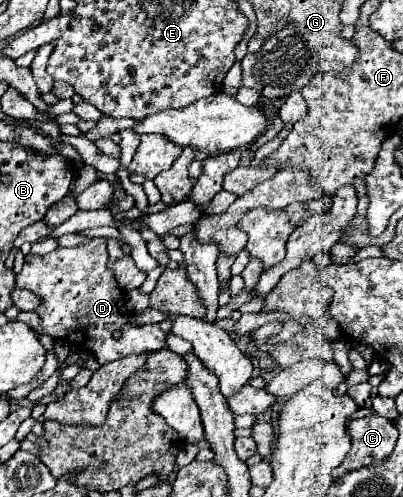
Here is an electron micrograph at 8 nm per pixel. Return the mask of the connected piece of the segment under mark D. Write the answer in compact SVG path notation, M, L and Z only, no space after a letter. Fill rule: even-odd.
M94 238L76 248L58 248L46 256L26 254L22 272L16 276L16 286L26 288L40 296L42 304L36 308L40 316L36 336L48 334L54 340L66 340L98 358L100 364L120 360L128 354L144 354L166 348L166 334L158 324L132 326L132 314L126 308L126 292L116 284L114 274L106 268L108 250L106 240ZM122 330L120 340L112 338L112 332Z

